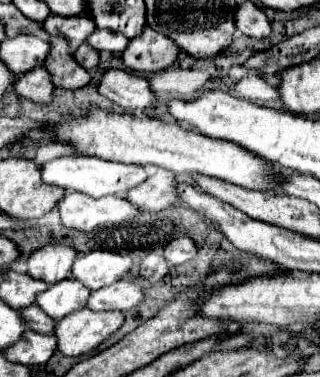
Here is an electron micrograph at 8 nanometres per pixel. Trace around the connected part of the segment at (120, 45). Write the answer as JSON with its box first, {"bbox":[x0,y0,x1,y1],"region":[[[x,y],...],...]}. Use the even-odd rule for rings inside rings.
{"bbox":[87,30,129,52],"region":[[[95,30],[95,34],[91,34],[91,38],[87,38],[87,42],[97,50],[123,52],[129,44],[129,38],[125,38],[123,34],[111,32],[111,30]]]}

